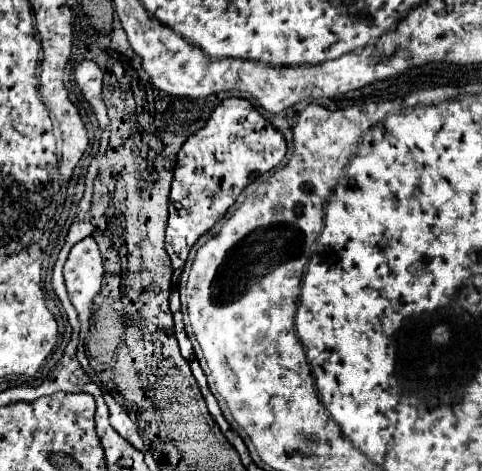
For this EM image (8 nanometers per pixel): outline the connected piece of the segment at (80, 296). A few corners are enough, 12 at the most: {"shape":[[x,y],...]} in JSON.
{"shape":[[87,236],[63,268],[69,300],[89,330],[91,302],[101,288],[99,246]]}

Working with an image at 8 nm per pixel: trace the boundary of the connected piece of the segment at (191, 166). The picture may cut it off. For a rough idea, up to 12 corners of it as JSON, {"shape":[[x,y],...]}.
{"shape":[[247,100],[177,154],[165,248],[181,268],[251,174],[285,158]]}

